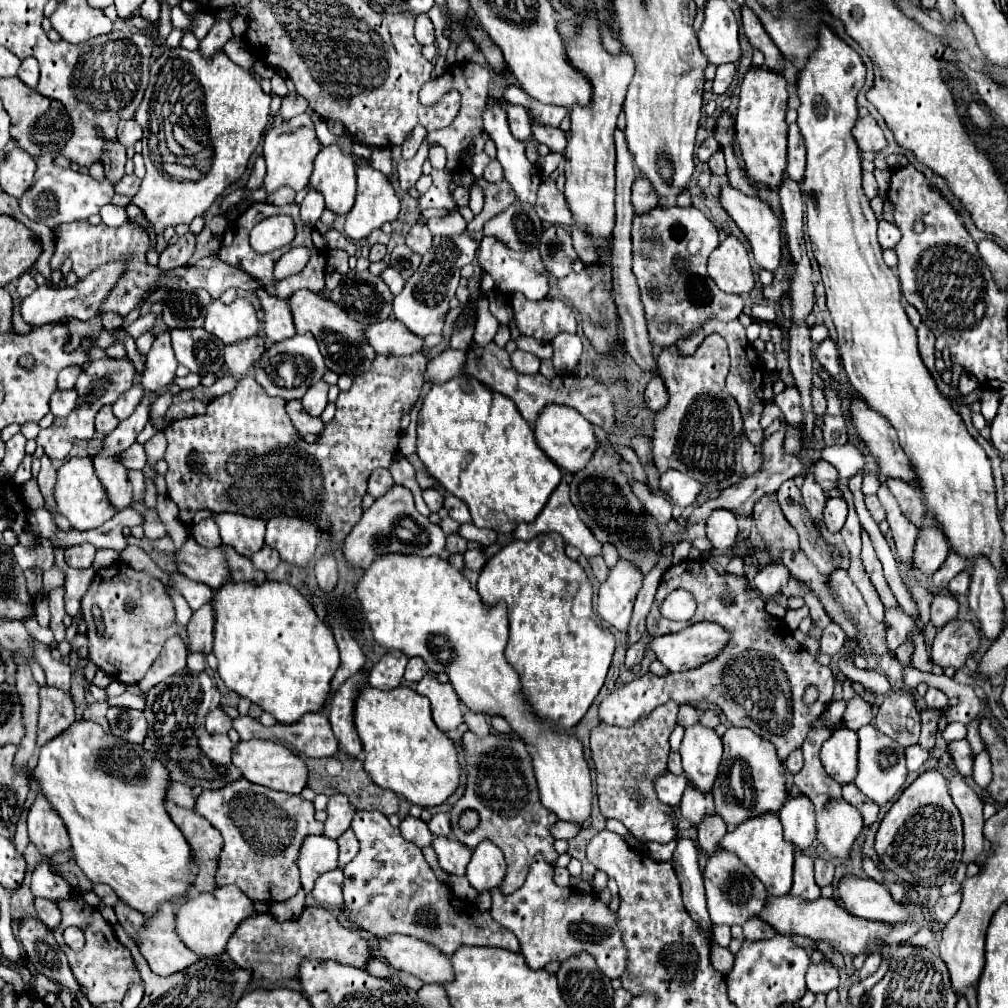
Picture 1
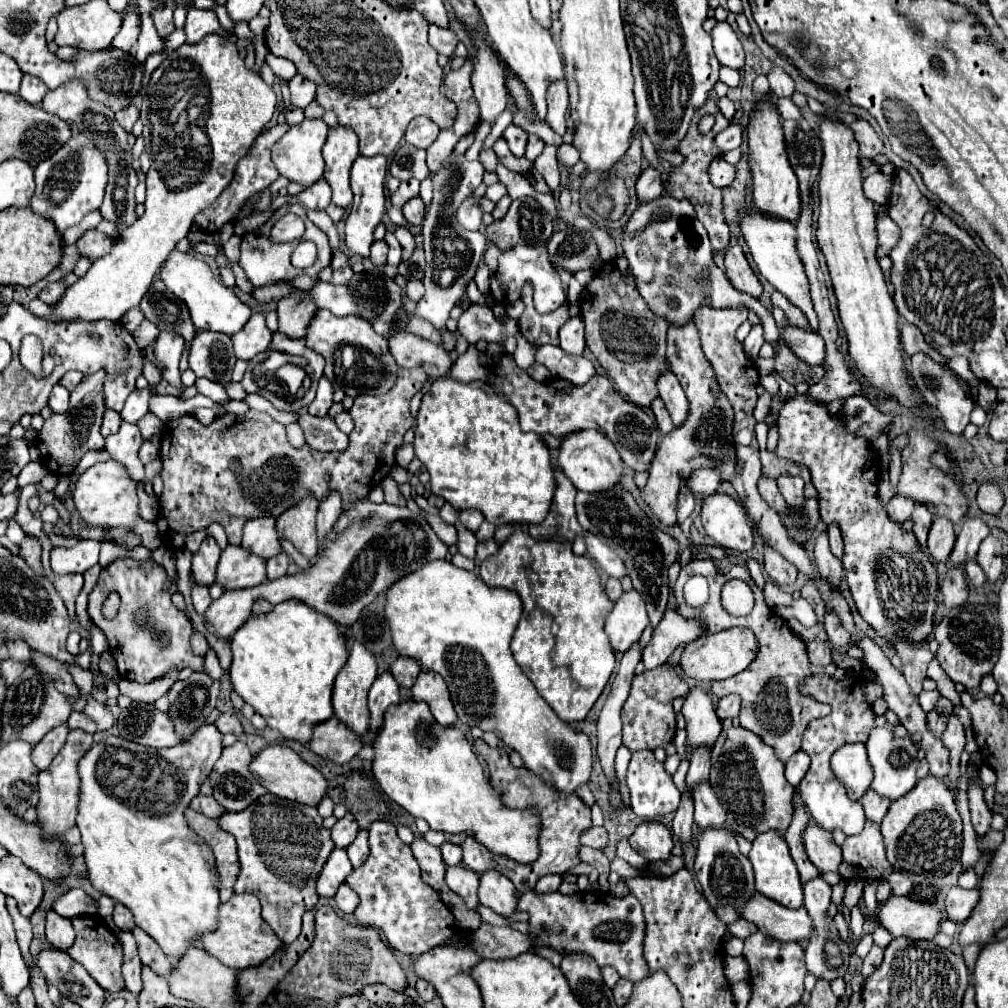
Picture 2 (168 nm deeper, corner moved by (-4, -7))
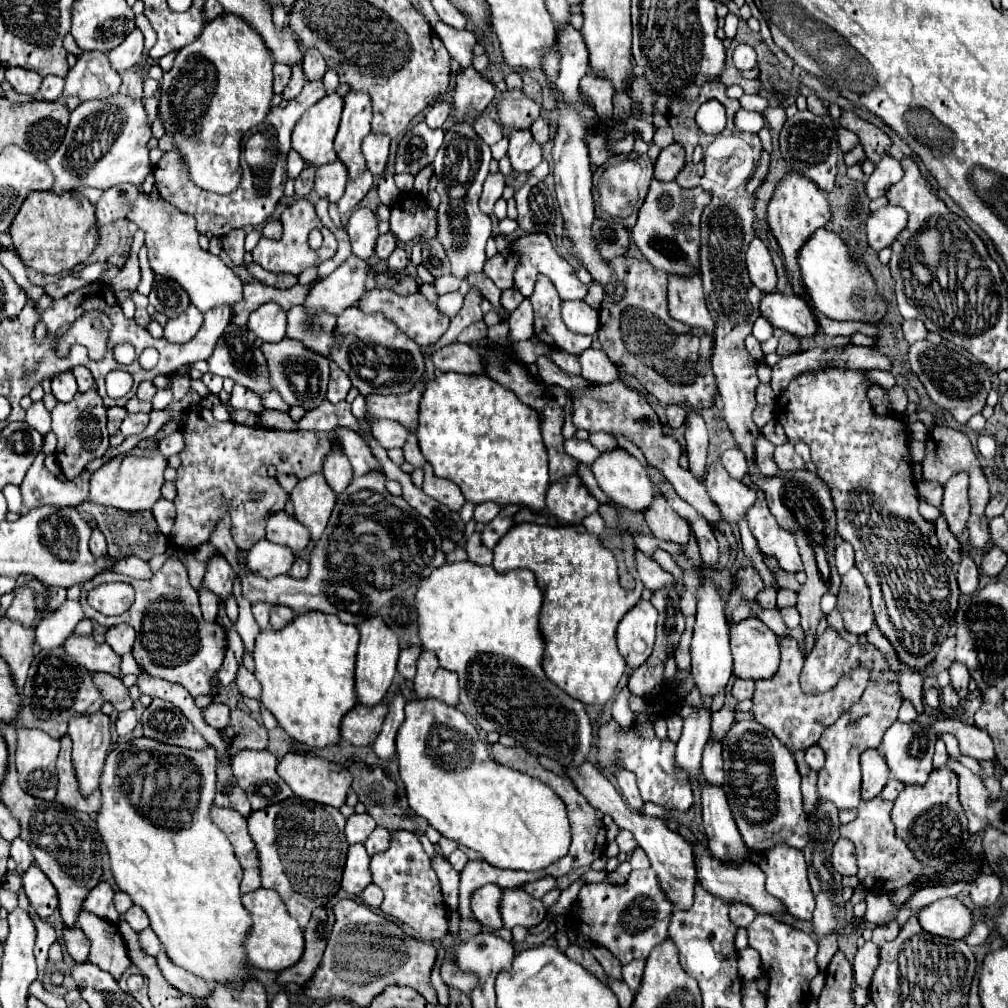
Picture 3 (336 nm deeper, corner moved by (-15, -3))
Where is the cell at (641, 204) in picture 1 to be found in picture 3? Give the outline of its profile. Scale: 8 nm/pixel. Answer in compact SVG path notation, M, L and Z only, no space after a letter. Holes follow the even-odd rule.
M676 143L668 145L666 149L660 151L656 163L654 163L654 177L658 181L674 181L676 175L680 173L680 169L684 167L684 149Z

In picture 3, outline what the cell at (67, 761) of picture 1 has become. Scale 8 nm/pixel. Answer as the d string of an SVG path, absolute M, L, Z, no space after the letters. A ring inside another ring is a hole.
M130 739L126 743L116 743L114 749L108 753L106 757L106 765L100 777L100 793L102 793L102 805L98 811L98 831L102 835L102 841L108 849L108 857L110 857L110 869L114 875L114 881L118 885L120 891L128 893L130 899L134 901L134 905L142 907L146 911L146 915L150 917L150 927L152 931L158 935L162 947L166 949L168 957L182 969L198 975L204 981L210 983L232 983L236 987L242 985L244 979L252 977L250 971L246 971L248 961L244 959L244 951L242 951L242 943L244 937L252 925L252 919L248 915L248 911L242 907L240 903L240 881L242 881L242 867L234 855L234 849L230 845L230 841L226 839L226 835L212 823L210 819L210 807L214 801L214 791L216 791L216 765L218 765L218 755L216 749L212 745L208 745L202 751L192 751L192 749L184 749L184 747L172 747L172 745L164 745L160 741L154 739Z

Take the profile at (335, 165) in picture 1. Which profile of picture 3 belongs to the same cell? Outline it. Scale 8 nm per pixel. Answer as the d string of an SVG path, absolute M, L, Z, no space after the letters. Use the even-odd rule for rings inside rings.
M348 93L344 97L342 121L334 141L338 159L346 165L350 179L358 179L366 171L362 157L362 141L370 133L372 105L366 93Z

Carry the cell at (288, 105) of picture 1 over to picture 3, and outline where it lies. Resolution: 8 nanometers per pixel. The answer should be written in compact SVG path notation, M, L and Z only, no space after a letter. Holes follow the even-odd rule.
M308 49L304 53L304 59L302 59L302 67L304 67L304 75L308 81L320 81L326 73L326 61L324 57L316 51L316 49Z

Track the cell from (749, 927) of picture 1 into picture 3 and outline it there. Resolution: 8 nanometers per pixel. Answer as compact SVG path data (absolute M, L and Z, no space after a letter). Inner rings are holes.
M730 903L730 919L736 927L748 927L754 921L756 913L752 907L742 903Z

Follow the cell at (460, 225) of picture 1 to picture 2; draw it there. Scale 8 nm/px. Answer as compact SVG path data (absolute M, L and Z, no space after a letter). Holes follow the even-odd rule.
M469 197L461 203L461 207L457 211L457 221L469 231L477 231L481 225L483 211L479 209L479 203L481 203L481 197Z

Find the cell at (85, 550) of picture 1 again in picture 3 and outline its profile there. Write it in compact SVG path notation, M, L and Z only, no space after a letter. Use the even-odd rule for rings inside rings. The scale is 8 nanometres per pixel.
M96 527L92 531L92 539L90 539L90 549L92 549L92 555L96 557L106 557L106 541L104 541L104 535L100 533L100 529Z

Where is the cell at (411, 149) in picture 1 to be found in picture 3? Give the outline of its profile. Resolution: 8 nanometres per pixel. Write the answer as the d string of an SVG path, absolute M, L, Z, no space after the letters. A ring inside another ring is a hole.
M438 101L438 103L428 107L426 123L428 123L430 129L440 129L444 125L444 121L448 119L448 115L450 115L450 105L444 103L444 101Z

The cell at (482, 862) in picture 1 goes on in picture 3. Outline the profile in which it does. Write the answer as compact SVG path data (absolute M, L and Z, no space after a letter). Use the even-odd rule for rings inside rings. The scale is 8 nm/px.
M510 887L510 889L502 889L500 915L504 927L508 929L512 929L514 925L532 927L544 919L546 907L542 905L542 901L524 893L522 887Z

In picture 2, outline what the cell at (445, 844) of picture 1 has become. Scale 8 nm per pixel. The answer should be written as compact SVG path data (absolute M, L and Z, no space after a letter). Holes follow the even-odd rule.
M457 865L453 869L447 869L445 881L465 901L467 909L477 911L477 907L479 907L479 899L477 899L479 877L477 877L477 873L469 873L469 869L461 869Z

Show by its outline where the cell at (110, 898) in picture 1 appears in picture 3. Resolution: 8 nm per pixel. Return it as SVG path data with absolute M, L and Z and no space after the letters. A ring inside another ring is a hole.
M132 905L132 907L124 913L124 919L128 921L128 925L130 925L136 933L140 933L142 929L146 929L146 927L150 925L148 915L144 913L144 909L142 909L142 907L136 907L136 905Z

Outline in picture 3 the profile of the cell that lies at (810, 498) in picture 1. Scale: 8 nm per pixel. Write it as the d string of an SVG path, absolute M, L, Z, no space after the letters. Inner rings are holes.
M856 567L842 577L838 593L838 611L844 619L846 631L852 635L866 635L874 625L868 585L860 569Z

